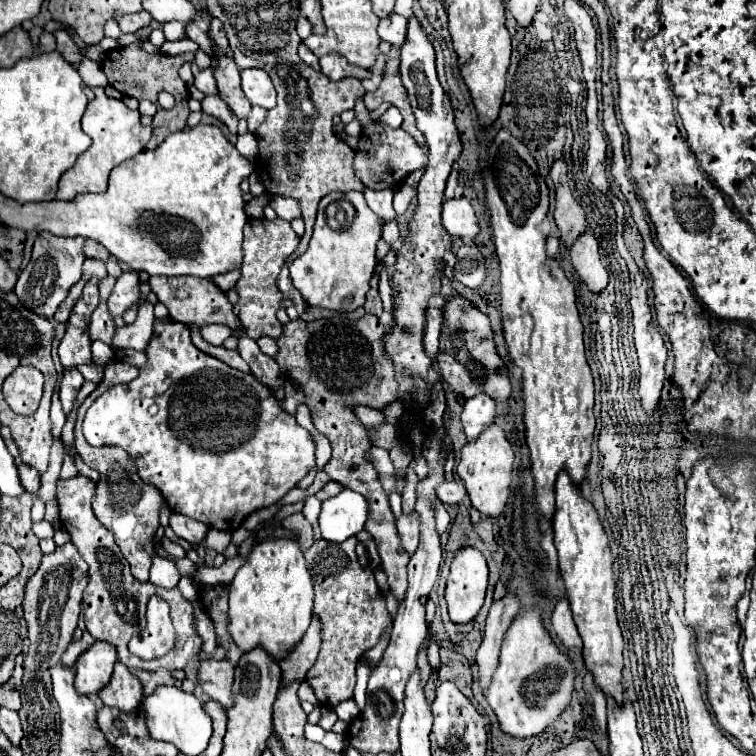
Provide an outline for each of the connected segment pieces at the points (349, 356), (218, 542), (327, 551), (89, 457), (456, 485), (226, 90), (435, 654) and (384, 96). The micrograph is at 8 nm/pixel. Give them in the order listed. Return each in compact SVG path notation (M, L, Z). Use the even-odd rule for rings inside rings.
M366 313L360 319L348 319L342 315L334 315L330 319L316 319L316 321L290 321L284 325L284 335L278 339L278 355L276 355L276 363L280 365L280 371L284 377L294 379L306 393L308 399L308 409L312 415L312 423L314 427L324 433L332 445L332 459L328 461L328 465L324 467L324 471L330 475L332 481L342 483L346 489L352 489L360 495L364 495L370 503L370 517L368 517L368 527L364 527L372 539L378 545L378 553L382 559L382 569L388 575L388 583L390 583L390 591L396 595L398 601L402 601L404 591L406 591L406 569L408 569L408 561L410 555L404 551L402 541L398 537L398 529L396 529L396 517L390 509L388 503L388 495L382 489L380 481L378 481L378 473L372 465L372 461L366 459L366 451L372 447L368 433L364 429L364 425L360 423L360 419L356 417L356 413L352 411L352 407L356 405L366 405L378 411L384 411L386 405L390 405L392 401L396 401L398 397L398 381L396 381L396 371L392 365L390 355L384 349L384 323L372 315Z
M210 529L206 539L204 539L204 547L206 549L214 549L216 553L224 553L228 545L230 545L230 533L226 533L226 531Z
M346 539L344 543L316 541L308 551L308 569L314 581L314 611L324 621L322 649L306 673L308 685L314 689L318 703L334 707L352 697L356 685L356 663L364 651L378 645L382 635L392 627L392 617L386 607L386 599L374 581L372 569L364 569L356 557L358 539Z
M114 359L106 365L104 371L104 379L98 383L98 387L94 389L94 393L90 393L84 403L78 407L78 417L76 417L76 427L74 427L74 435L76 435L76 451L82 457L82 461L96 469L100 473L100 483L98 483L98 491L96 491L96 499L94 499L94 513L96 517L114 533L114 539L118 543L118 547L122 549L124 557L128 559L132 573L136 575L136 579L148 581L148 569L150 569L150 557L152 557L152 535L156 533L158 525L160 525L160 503L162 503L162 493L156 487L150 487L148 483L144 483L138 475L138 467L134 463L134 459L122 449L122 447L104 447L104 453L92 445L88 445L88 441L82 435L82 419L86 414L86 409L92 405L94 399L98 399L104 391L108 391L108 387L120 385L120 383L128 383L132 379L138 377L138 367L130 365L126 361Z
M444 480L440 483L440 487L436 487L438 499L440 499L442 503L448 503L448 505L454 505L454 503L458 505L458 503L462 503L466 494L467 492L464 485L455 480Z
M214 47L214 53L220 59L220 67L214 71L216 81L218 81L218 91L220 97L226 101L226 105L236 113L238 119L248 119L252 105L248 103L242 87L240 87L240 71L234 63L234 59L226 57L220 49Z
M430 639L430 645L427 650L427 658L432 669L439 670L441 667L439 657L440 646L433 639Z
M392 47L390 59L392 59L392 65L386 65L386 73L384 73L384 79L378 85L378 89L366 93L366 107L368 107L368 111L374 111L376 107L380 107L380 103L390 103L390 105L398 107L404 117L404 131L408 131L422 143L424 135L420 135L420 131L416 127L416 117L412 113L408 93L400 79L400 49Z

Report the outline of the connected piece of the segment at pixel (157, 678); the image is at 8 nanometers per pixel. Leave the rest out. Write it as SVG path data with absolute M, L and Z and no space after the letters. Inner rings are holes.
M132 671L144 685L144 695L152 695L162 685L174 685L174 677L168 671Z

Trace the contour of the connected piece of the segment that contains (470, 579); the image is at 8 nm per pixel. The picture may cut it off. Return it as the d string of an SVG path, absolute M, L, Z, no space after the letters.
M462 547L452 565L446 583L446 603L452 623L470 623L484 605L488 587L486 559L478 549Z

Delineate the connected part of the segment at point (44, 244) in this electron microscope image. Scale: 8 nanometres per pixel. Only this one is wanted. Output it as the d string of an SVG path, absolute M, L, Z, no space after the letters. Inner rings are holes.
M38 233L30 263L20 271L18 283L14 287L14 293L30 311L36 311L44 317L52 317L56 313L58 305L66 299L68 289L80 281L82 263L86 259L84 241L84 237L58 237L52 233Z

